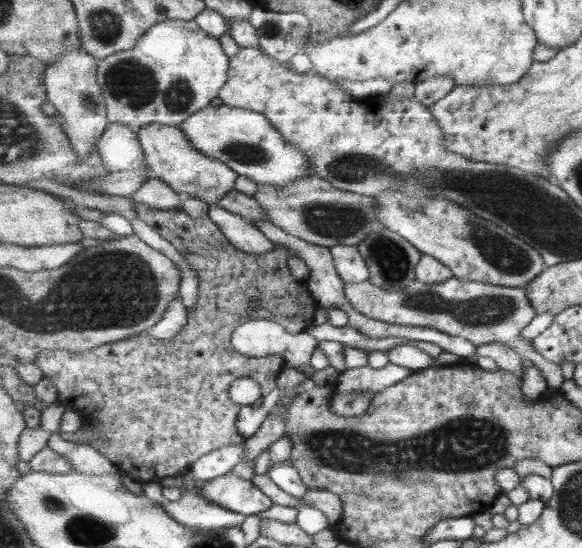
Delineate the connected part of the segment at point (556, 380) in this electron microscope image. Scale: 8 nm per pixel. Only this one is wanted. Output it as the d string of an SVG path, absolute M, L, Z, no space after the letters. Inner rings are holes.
M452 277L440 284L426 284L416 279L403 289L380 288L371 280L361 283L345 282L345 293L358 312L374 320L436 328L440 332L450 333L450 336L461 336L476 345L507 344L522 358L533 360L544 373L549 386L560 390L566 379L563 366L542 356L533 347L533 339L523 336L523 331L537 315L537 309L524 288Z

